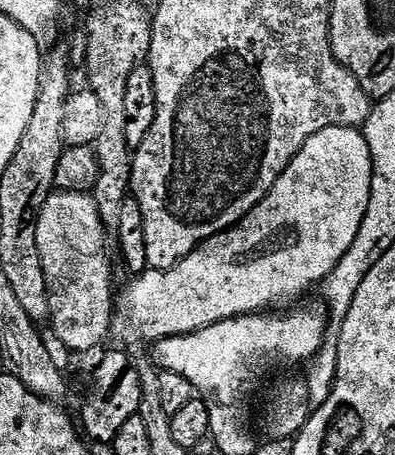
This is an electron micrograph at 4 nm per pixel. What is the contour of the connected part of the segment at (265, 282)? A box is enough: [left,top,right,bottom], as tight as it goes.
[133,126,373,338]

